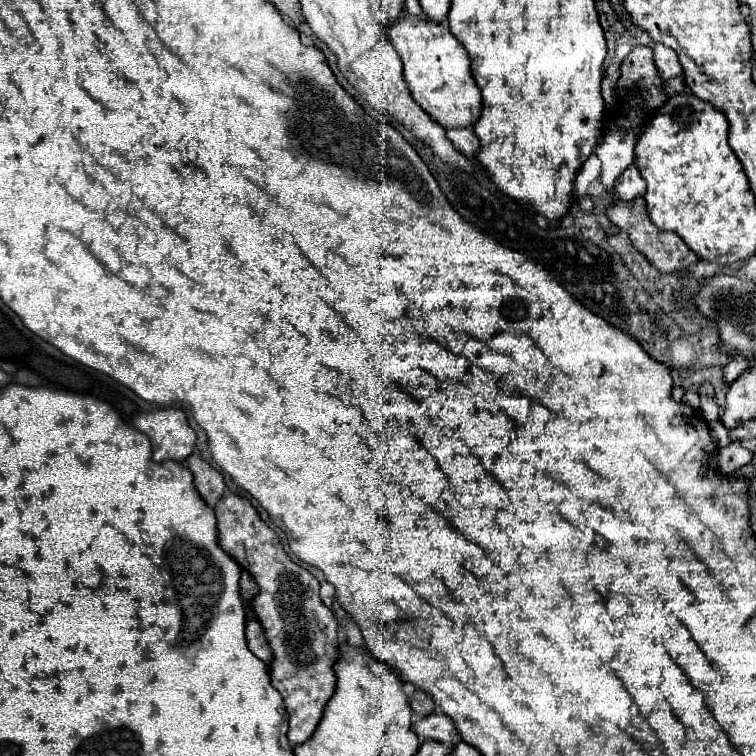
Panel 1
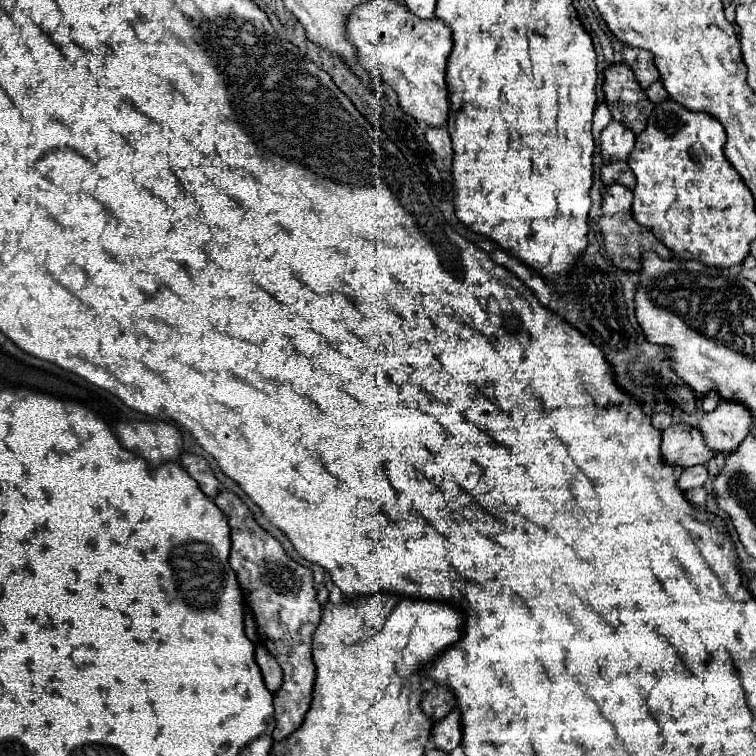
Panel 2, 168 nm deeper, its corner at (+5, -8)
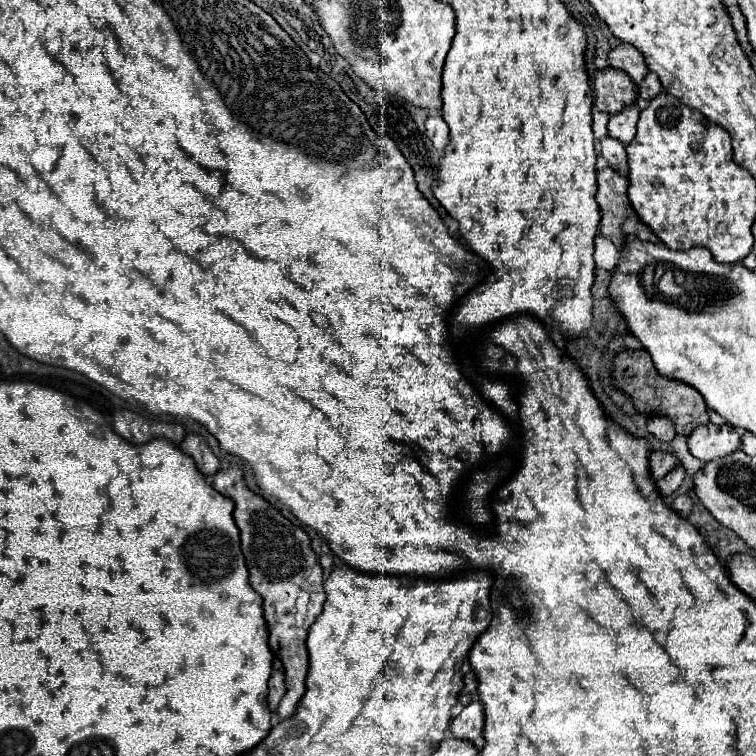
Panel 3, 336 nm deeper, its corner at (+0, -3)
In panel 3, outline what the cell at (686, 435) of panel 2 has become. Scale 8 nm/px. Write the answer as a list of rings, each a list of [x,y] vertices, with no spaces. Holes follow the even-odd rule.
[[[652,452],[650,458],[648,458],[648,468],[650,468],[652,480],[664,478],[676,466],[676,462],[678,462],[678,458],[674,454],[668,454],[668,452]]]

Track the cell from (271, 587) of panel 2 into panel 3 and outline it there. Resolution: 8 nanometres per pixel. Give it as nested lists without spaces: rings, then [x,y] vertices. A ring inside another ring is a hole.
[[[232,464],[226,470],[216,472],[212,486],[224,496],[234,500],[234,520],[240,528],[242,552],[250,570],[252,588],[264,598],[264,616],[270,630],[270,648],[284,664],[286,694],[278,706],[278,718],[290,718],[298,700],[304,694],[304,680],[308,672],[306,636],[326,600],[324,570],[318,564],[318,556],[310,548],[310,536],[300,526],[284,518],[268,500],[254,494],[246,482],[240,464]]]

